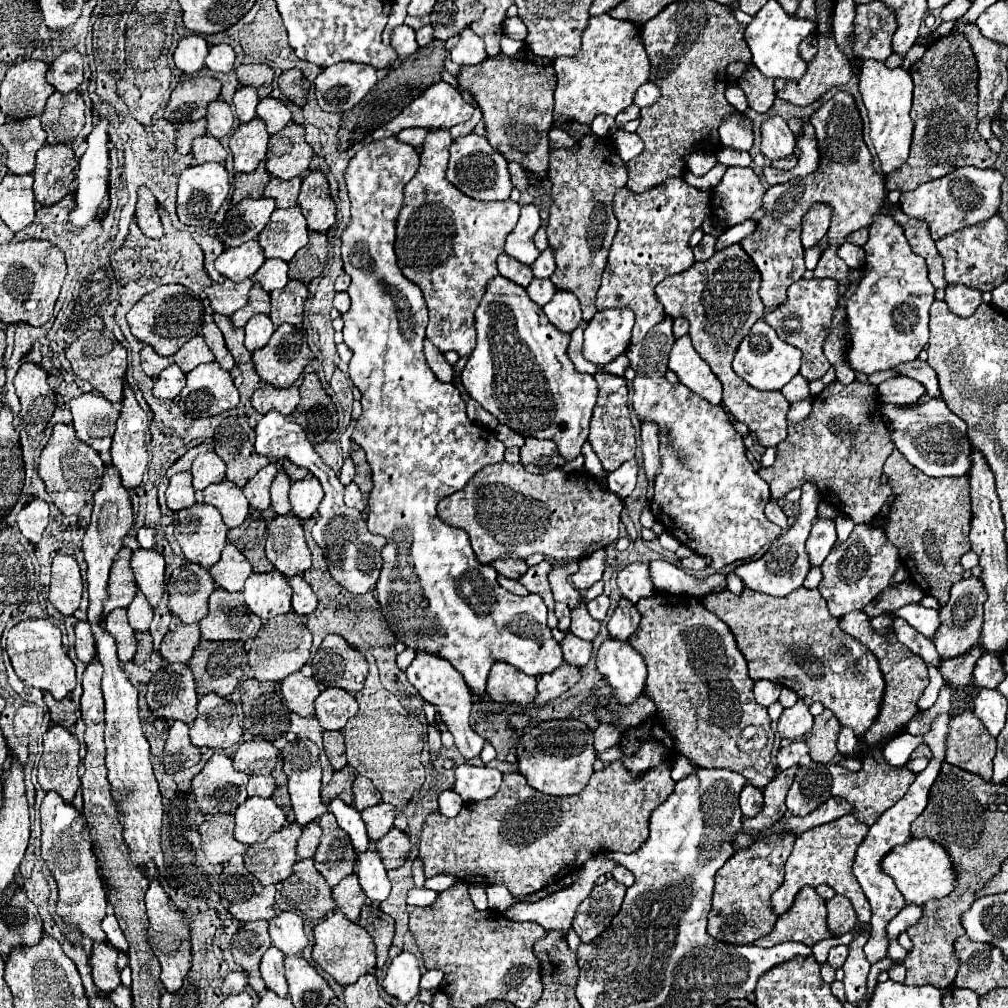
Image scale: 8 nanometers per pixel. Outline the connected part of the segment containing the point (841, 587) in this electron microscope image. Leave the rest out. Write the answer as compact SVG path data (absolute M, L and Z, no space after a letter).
M872 524L854 526L850 538L842 544L836 544L828 558L822 562L822 582L818 586L820 594L828 602L832 616L840 618L852 610L862 610L870 604L884 588L892 584L892 576L900 566L900 556L894 544L886 538L882 528Z

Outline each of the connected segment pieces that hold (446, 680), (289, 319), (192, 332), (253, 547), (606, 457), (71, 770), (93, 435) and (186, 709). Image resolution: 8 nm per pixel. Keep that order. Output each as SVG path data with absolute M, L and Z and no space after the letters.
M420 652L420 654L416 654L414 662L408 666L406 676L408 676L408 682L418 690L418 694L426 702L430 702L438 708L438 714L440 714L442 722L448 726L448 730L452 732L454 744L460 750L460 754L464 758L478 756L482 752L486 740L482 736L478 736L468 724L470 708L472 708L472 696L470 696L470 690L466 688L466 682L460 676L460 672L448 660L438 660L438 656L430 656L430 654Z
M290 280L282 290L270 292L270 320L280 324L298 326L304 318L304 302L308 298L308 290L298 280Z
M170 284L170 286L160 286L146 296L142 296L126 314L130 332L144 344L152 346L156 354L160 356L172 356L178 352L184 342L194 338L202 324L204 324L204 304L198 296L194 296L186 286L180 284Z
M268 508L264 512L250 510L250 514L242 526L228 530L228 542L234 544L246 556L246 560L252 564L252 570L260 572L260 574L274 570L274 566L264 556L266 528L274 516L276 514L272 508Z
M598 370L594 374L598 382L598 402L594 406L592 422L590 422L590 436L588 442L592 444L594 452L598 454L602 466L606 472L614 472L620 468L626 460L634 456L636 450L636 438L634 438L634 426L630 422L630 412L628 412L628 386L626 380L620 376L614 376L610 372Z
M52 726L44 734L44 754L38 764L38 782L48 792L58 792L66 804L72 802L80 788L78 778L78 740L62 726Z
M84 392L70 400L70 412L76 436L96 452L108 452L118 420L118 406L98 392Z
M164 664L146 686L150 712L164 720L190 724L196 718L196 682L188 664Z

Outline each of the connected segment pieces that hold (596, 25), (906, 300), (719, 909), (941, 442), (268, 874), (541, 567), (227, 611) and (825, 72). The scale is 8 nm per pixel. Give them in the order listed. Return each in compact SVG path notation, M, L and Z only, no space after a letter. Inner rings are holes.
M608 14L590 16L588 26L582 34L582 50L572 58L568 56L556 58L554 68L556 68L556 78L558 78L556 92L554 92L554 122L560 118L566 118L566 120L576 120L586 126L590 126L598 114L608 114L616 118L618 112L628 108L632 104L632 98L638 86L648 82L648 70L650 70L648 56L646 56L646 50L642 48L638 28L626 20L614 20Z
M874 216L874 224L870 228L870 240L866 242L864 250L866 250L864 278L856 288L856 294L850 296L846 302L850 334L852 334L848 362L854 372L870 376L872 372L888 370L918 358L920 350L928 342L928 310L930 304L934 302L934 286L928 280L926 262L922 260L922 256L916 256L910 250L904 230L894 222L892 216Z
M794 832L770 834L768 838L760 838L744 850L736 850L736 854L718 870L712 910L708 914L710 936L730 944L752 944L754 940L772 932L778 914L772 910L770 896L784 880L784 862L792 852L794 840Z
M926 398L926 402L916 406L882 406L882 418L890 430L890 440L894 448L920 472L926 476L966 476L970 468L970 440L966 434L966 424L950 412L944 400ZM900 412L902 412L902 430L900 430ZM908 418L908 426L904 426Z
M298 822L284 824L280 832L272 834L268 840L248 846L244 854L244 866L250 874L258 878L260 884L278 884L290 876L296 856L296 840L302 834Z
M544 560L544 562L540 562L538 566L528 568L528 572L526 572L518 582L520 582L522 586L526 586L532 594L538 594L538 596L544 600L544 604L548 606L548 628L554 630L558 624L558 619L554 612L556 601L553 597L550 584L548 584L548 580L546 580L546 572L550 572L550 568L552 568L552 564L550 564L548 560Z
M216 588L210 596L210 614L200 622L204 640L250 640L258 634L262 622L250 612L242 600L242 592L226 592Z
M834 34L830 38L826 36L818 36L818 52L814 56L814 60L808 62L808 70L802 78L798 80L776 80L774 82L774 90L776 90L776 98L792 102L792 104L800 104L800 106L808 106L812 104L816 98L820 98L826 90L832 90L836 86L844 86L850 80L850 62L846 60L846 56L842 56L842 52L838 52L836 44L834 44Z

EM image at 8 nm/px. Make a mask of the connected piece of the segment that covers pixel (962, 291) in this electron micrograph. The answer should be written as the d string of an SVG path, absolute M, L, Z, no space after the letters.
M946 288L946 298L944 302L948 304L950 312L954 312L956 316L972 316L976 312L976 308L980 306L982 302L982 292L974 290L974 288Z

